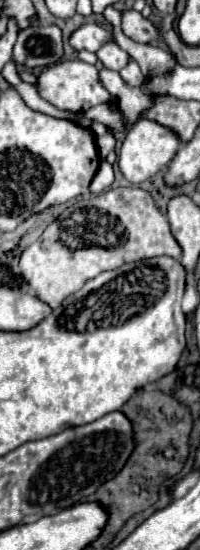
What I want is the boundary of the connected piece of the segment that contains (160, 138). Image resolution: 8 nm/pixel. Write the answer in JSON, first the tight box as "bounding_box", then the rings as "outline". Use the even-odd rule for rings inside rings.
{"bounding_box":[119,119,181,183],"outline":[[[141,119],[137,125],[131,127],[131,131],[127,133],[127,137],[121,145],[121,153],[119,153],[121,173],[131,183],[143,183],[167,167],[167,163],[177,153],[179,145],[181,145],[179,135],[173,129],[167,129],[167,127],[163,127],[151,119]]]}

